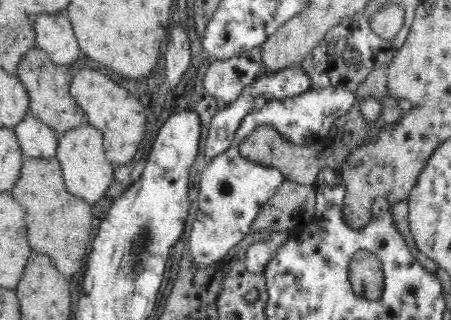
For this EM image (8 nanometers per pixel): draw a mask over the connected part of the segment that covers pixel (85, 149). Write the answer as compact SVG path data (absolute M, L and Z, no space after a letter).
M86 122L80 127L58 134L55 157L60 163L67 191L85 199L89 205L97 203L101 197L104 197L105 191L113 181L114 165L107 162L103 135L99 129Z

